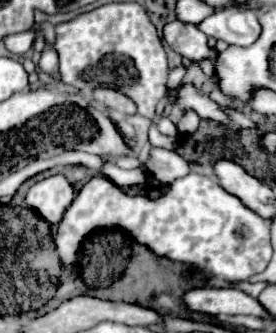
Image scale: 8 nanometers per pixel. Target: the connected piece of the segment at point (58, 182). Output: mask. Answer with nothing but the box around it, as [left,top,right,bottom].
[27,175,73,223]

